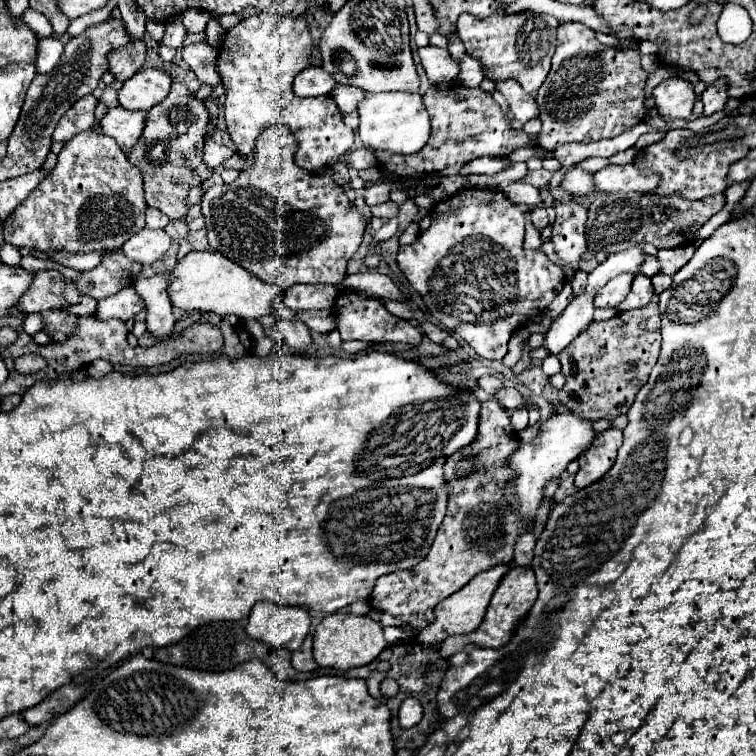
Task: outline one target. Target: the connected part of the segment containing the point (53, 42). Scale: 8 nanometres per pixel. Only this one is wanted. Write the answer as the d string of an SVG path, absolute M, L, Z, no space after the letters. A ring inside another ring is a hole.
M42 38L38 44L38 60L36 60L36 68L40 74L54 70L54 66L60 62L64 44L56 38Z

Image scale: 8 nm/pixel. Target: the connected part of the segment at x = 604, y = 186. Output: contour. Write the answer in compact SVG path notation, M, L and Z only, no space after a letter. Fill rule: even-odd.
M610 164L608 168L598 170L594 174L594 186L608 194L628 192L628 190L646 194L658 188L658 176L654 176L654 172L638 172L634 164L626 164L626 166Z

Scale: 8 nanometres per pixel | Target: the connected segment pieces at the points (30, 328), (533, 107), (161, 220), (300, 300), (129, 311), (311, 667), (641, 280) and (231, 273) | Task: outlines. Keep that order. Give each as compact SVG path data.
M28 314L26 316L26 320L24 320L24 330L30 334L30 336L34 336L36 332L40 332L44 328L44 324L42 324L42 316L40 314Z
M516 80L496 82L496 90L504 94L510 110L516 116L516 120L528 122L532 118L538 118L538 104L536 104L534 96L522 92L522 86Z
M146 208L146 226L148 228L164 228L166 224L170 222L170 218L164 214L164 212L160 212L158 208Z
M296 284L284 292L284 304L292 310L322 310L332 308L334 296L338 296L334 286L328 284Z
M128 286L128 288L122 288L118 294L100 300L98 308L96 308L96 316L98 316L98 320L118 318L118 320L126 322L132 316L136 316L142 308L144 308L142 298L134 292L132 286Z
M306 636L306 640L302 642L300 650L296 650L292 654L292 664L298 672L314 672L318 668L318 664L314 662L313 653L312 653L312 642L313 636Z
M636 274L632 282L632 290L626 296L624 302L618 304L618 310L632 310L632 308L642 308L654 298L654 288L650 284L650 278L644 274Z
M202 250L190 252L174 264L168 274L168 296L172 306L184 312L214 312L220 316L238 316L242 320L256 320L270 314L272 300L278 294L274 284L266 284L246 272L242 266L224 258L220 252Z

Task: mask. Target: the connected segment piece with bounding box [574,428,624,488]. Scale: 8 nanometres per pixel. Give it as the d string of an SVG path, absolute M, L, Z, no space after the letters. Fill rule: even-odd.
M610 428L596 436L586 456L578 458L580 470L574 478L576 488L586 488L590 482L600 480L610 470L610 466L616 460L616 452L622 446L622 440L624 440L622 430L616 430L616 428Z

